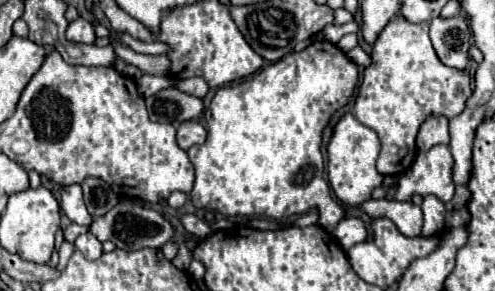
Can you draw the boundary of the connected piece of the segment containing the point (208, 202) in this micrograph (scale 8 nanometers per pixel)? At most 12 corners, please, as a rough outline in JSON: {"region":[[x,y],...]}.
{"region":[[317,40],[219,88],[189,148],[193,206],[345,208],[321,132],[359,70]]}

